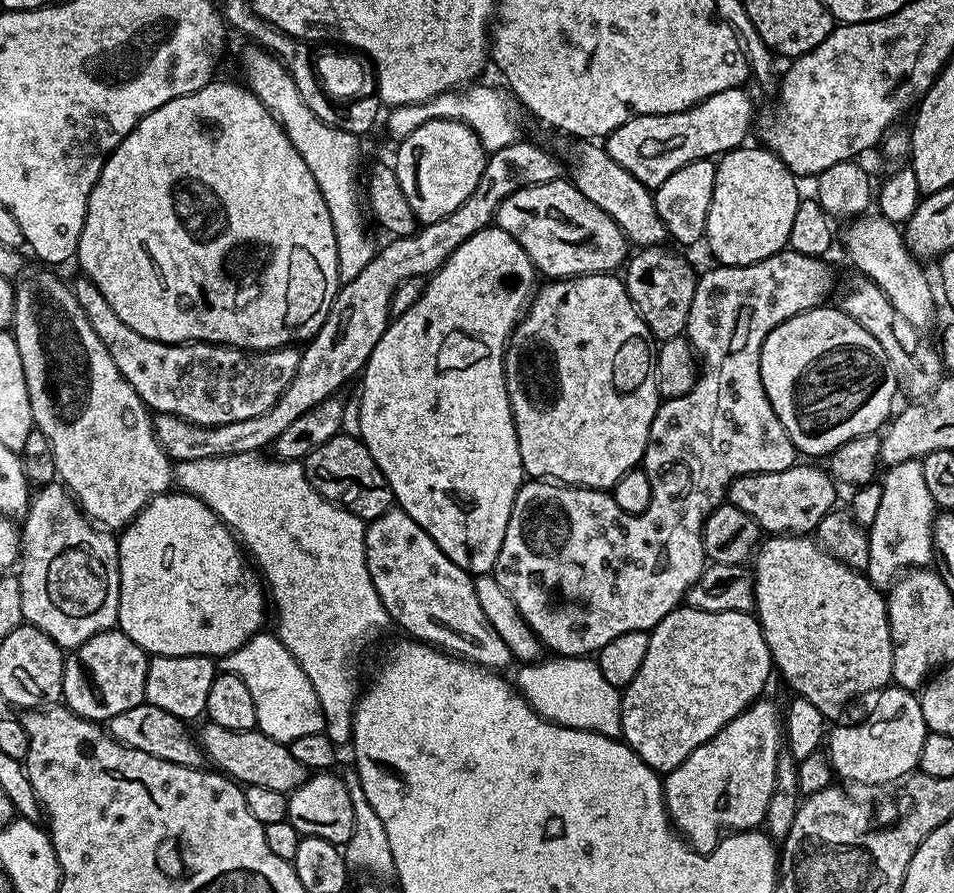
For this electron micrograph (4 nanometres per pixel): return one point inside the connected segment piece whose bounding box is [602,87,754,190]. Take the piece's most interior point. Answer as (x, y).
(651, 147)

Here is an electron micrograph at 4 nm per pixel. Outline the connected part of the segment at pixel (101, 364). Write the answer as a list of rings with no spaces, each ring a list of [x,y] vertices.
[[[36,266],[33,272],[25,271],[14,284],[16,297],[10,331],[18,342],[18,354],[22,354],[32,422],[46,434],[59,483],[71,492],[80,511],[105,529],[123,530],[154,497],[173,487],[174,464],[156,440],[150,410],[138,398],[134,386],[122,378],[118,366],[114,366],[114,358],[110,358],[106,346],[94,334],[75,291],[52,272],[55,271]]]

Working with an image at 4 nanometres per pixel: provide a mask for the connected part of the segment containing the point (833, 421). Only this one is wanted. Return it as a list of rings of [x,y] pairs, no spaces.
[[[821,306],[812,308],[808,312],[799,312],[794,318],[782,322],[777,328],[770,330],[760,355],[760,373],[762,374],[762,386],[766,390],[766,398],[770,398],[770,406],[774,406],[774,414],[778,414],[782,426],[786,426],[786,434],[790,434],[797,453],[804,455],[805,452],[808,455],[805,457],[808,458],[816,458],[812,456],[827,457],[828,453],[833,452],[838,446],[842,446],[842,442],[850,442],[850,438],[858,438],[862,434],[870,434],[871,432],[879,433],[889,423],[890,417],[893,415],[892,403],[898,400],[894,366],[890,366],[890,358],[886,358],[886,350],[882,350],[878,338],[874,338],[874,334],[866,334],[866,330],[862,330],[862,326],[858,326],[858,322],[854,322],[854,318],[841,312],[839,307],[828,307]]]

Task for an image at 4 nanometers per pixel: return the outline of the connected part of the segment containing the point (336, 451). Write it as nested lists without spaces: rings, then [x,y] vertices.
[[[341,434],[330,438],[330,442],[322,442],[322,446],[318,446],[318,450],[310,453],[302,463],[310,486],[314,486],[320,496],[347,508],[357,518],[367,522],[386,514],[393,507],[394,497],[390,482],[386,482],[368,447],[363,440],[352,436]]]

